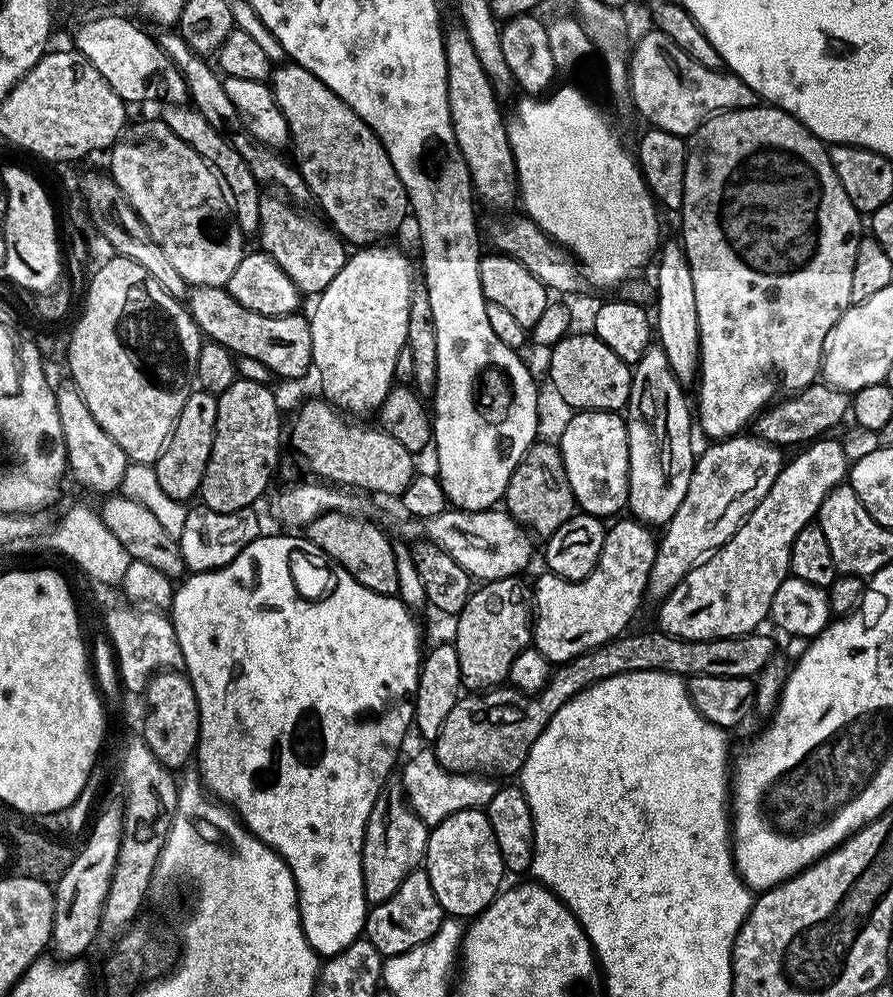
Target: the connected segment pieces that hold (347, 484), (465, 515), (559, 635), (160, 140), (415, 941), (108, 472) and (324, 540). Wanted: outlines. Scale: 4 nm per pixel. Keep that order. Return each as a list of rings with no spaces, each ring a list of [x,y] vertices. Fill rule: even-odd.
[[[323,398],[305,399],[301,404],[304,405],[297,410],[296,421],[292,424],[292,444],[296,447],[297,454],[304,459],[305,466],[316,475],[313,477],[348,490],[381,492],[382,495],[392,498],[399,498],[406,486],[410,486],[413,476],[418,471],[418,465],[412,461],[415,460],[414,453],[406,450],[406,446],[400,445],[395,438],[390,438],[390,434],[381,432],[379,427],[367,428],[364,424],[355,424],[355,419],[332,407]]]
[[[499,507],[481,512],[446,510],[437,516],[427,517],[423,524],[423,535],[446,550],[446,554],[450,554],[450,558],[454,558],[462,570],[480,582],[519,577],[520,571],[532,560],[533,537],[523,524],[519,524],[508,511]]]
[[[635,518],[627,519],[617,519],[617,524],[605,531],[598,566],[586,578],[563,580],[547,570],[541,571],[541,576],[537,578],[536,596],[534,592],[534,646],[553,665],[567,664],[575,656],[602,646],[607,640],[615,640],[629,627],[627,624],[631,622],[632,615],[640,608],[640,599],[645,599],[658,540],[655,535],[652,537],[653,529],[649,525],[641,524]]]
[[[163,119],[148,120],[132,128],[132,140],[121,138],[112,145],[113,182],[122,190],[138,218],[150,230],[150,238],[162,246],[174,270],[190,286],[223,288],[230,282],[230,274],[246,255],[245,233],[231,230],[221,240],[208,236],[204,223],[226,208],[226,193],[220,177],[201,156]]]
[[[417,870],[404,879],[402,886],[398,886],[398,890],[394,890],[386,902],[369,907],[363,935],[380,951],[381,957],[387,958],[426,942],[440,928],[445,918],[444,907],[438,898],[434,898],[434,886],[430,886],[428,873]]]
[[[57,383],[54,391],[58,406],[58,422],[62,426],[62,440],[68,455],[66,467],[72,471],[73,478],[82,487],[89,488],[92,492],[115,493],[130,463],[127,454],[122,450],[122,446],[118,446],[118,442],[114,442],[110,434],[106,434],[106,430],[102,430],[102,426],[98,426],[94,414],[90,414],[90,406],[86,406],[75,384]]]
[[[327,512],[318,518],[314,518],[314,522],[310,522],[306,529],[306,535],[310,542],[314,542],[314,546],[318,546],[318,550],[325,557],[328,555],[335,567],[346,570],[353,576],[359,584],[366,586],[366,590],[374,590],[383,596],[395,596],[399,590],[398,569],[394,558],[394,550],[392,549],[392,540],[387,536],[378,525],[372,520],[363,520],[365,517],[360,514],[351,512]]]

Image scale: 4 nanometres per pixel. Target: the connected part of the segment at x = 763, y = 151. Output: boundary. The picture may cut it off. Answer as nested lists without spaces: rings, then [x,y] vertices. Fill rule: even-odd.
[[[757,106],[739,108],[733,112],[717,112],[692,133],[687,146],[684,204],[679,210],[678,219],[680,228],[684,231],[682,247],[694,274],[694,302],[698,302],[700,370],[698,387],[695,389],[696,400],[694,396],[694,416],[698,421],[699,431],[701,428],[706,435],[712,436],[708,438],[718,441],[743,433],[747,429],[744,427],[747,424],[749,427],[757,414],[773,403],[781,393],[795,394],[806,386],[817,383],[821,375],[820,357],[824,355],[826,334],[830,334],[834,322],[838,322],[838,318],[842,318],[842,314],[852,304],[850,281],[854,278],[854,254],[858,254],[858,242],[862,239],[862,213],[853,206],[850,198],[846,198],[846,190],[842,190],[842,182],[838,182],[838,174],[834,174],[825,141],[819,140],[813,132],[809,132],[805,124],[781,108]]]

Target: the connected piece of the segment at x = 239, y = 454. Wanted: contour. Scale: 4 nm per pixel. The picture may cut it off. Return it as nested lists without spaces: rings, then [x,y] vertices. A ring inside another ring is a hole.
[[[236,379],[218,396],[214,446],[198,493],[202,504],[218,512],[251,508],[268,488],[280,456],[280,408],[276,396],[256,380]]]

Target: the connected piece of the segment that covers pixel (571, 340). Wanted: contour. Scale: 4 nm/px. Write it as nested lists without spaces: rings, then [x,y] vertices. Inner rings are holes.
[[[591,331],[575,332],[564,336],[557,344],[552,345],[547,379],[554,383],[555,389],[559,394],[562,394],[565,402],[568,402],[573,410],[620,412],[627,409],[632,389],[632,368],[630,365],[622,362],[622,358],[618,358],[618,354],[614,354],[614,350],[610,350],[610,346],[606,346],[606,342],[602,342]]]

